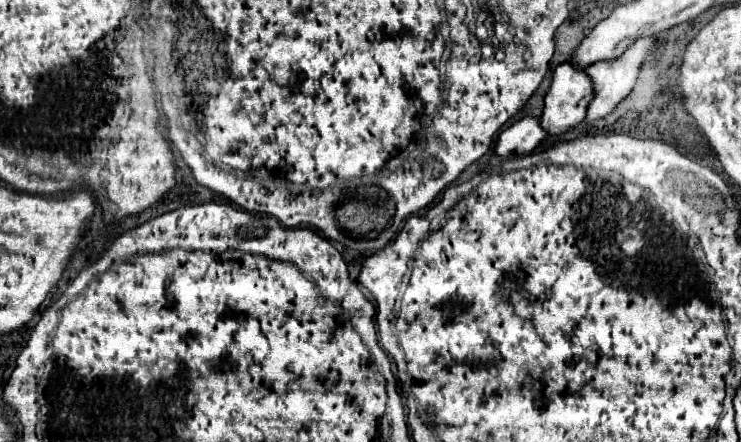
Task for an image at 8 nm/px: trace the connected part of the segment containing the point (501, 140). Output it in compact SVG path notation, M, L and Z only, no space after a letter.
M524 117L522 121L514 123L512 127L504 129L500 133L494 153L498 157L528 155L544 141L544 137L546 137L546 133L540 127L540 121L534 117Z

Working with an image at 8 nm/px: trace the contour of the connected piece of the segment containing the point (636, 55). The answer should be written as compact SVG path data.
M656 37L638 39L632 47L628 47L624 51L622 57L618 57L614 61L598 61L592 67L586 69L586 73L588 73L590 81L592 81L592 89L594 89L594 97L588 103L588 111L586 111L586 121L588 123L594 123L594 121L606 117L608 113L612 113L614 107L632 91L632 87L636 83L636 77L638 77L638 71L640 71L640 65L644 63L648 51L654 49L654 41L656 41Z

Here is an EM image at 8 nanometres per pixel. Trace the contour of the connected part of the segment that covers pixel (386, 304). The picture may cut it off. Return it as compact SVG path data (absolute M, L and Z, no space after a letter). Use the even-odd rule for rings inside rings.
M428 215L424 217L410 217L406 223L404 223L404 229L402 233L398 233L398 237L394 239L394 243L390 243L388 247L376 251L372 257L368 257L362 265L362 271L360 271L360 277L358 281L374 295L376 299L376 323L378 323L378 335L380 335L380 343L382 347L394 355L394 347L396 341L392 341L394 335L394 317L396 317L396 301L398 301L398 295L400 295L400 285L402 285L402 277L404 277L404 271L408 269L408 261L412 259L412 253L416 251L416 245L420 241L420 237L424 237L430 229L430 221L428 221Z

